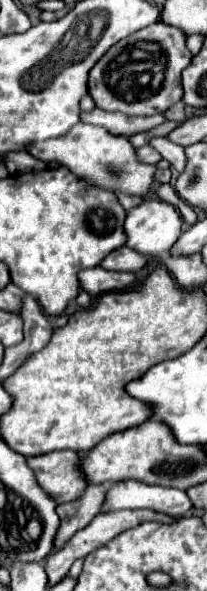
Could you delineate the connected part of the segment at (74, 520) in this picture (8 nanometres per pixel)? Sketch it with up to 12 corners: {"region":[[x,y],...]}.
{"region":[[88,484],[78,500],[56,506],[54,550],[100,510],[104,484]]}

